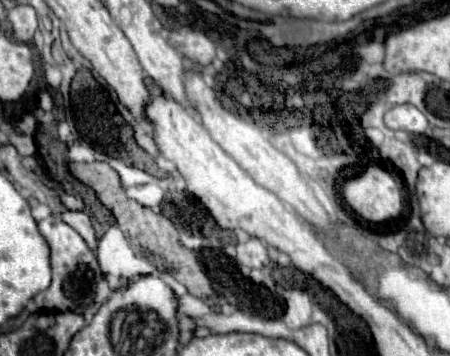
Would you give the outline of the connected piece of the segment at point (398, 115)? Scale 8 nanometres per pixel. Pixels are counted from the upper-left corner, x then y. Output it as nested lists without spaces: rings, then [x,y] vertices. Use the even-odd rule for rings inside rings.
[[[410,103],[396,105],[390,111],[386,111],[384,123],[390,129],[402,129],[402,131],[408,131],[408,133],[414,133],[414,135],[424,133],[428,129],[428,119],[424,117],[424,113]]]

